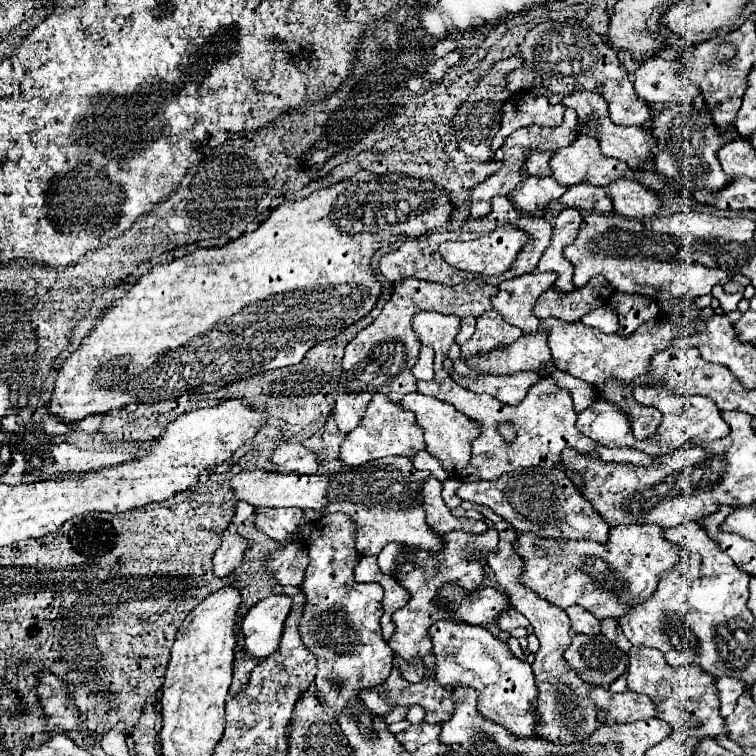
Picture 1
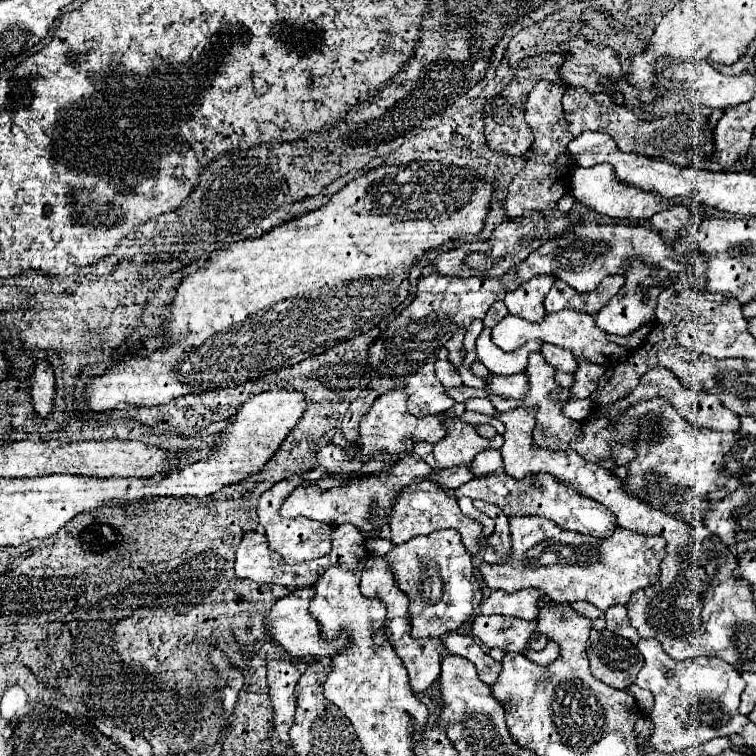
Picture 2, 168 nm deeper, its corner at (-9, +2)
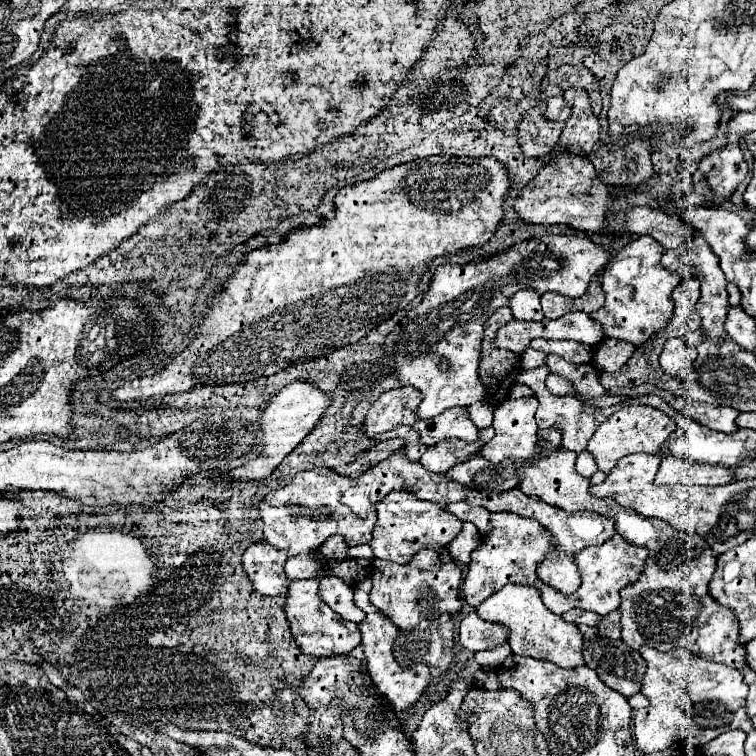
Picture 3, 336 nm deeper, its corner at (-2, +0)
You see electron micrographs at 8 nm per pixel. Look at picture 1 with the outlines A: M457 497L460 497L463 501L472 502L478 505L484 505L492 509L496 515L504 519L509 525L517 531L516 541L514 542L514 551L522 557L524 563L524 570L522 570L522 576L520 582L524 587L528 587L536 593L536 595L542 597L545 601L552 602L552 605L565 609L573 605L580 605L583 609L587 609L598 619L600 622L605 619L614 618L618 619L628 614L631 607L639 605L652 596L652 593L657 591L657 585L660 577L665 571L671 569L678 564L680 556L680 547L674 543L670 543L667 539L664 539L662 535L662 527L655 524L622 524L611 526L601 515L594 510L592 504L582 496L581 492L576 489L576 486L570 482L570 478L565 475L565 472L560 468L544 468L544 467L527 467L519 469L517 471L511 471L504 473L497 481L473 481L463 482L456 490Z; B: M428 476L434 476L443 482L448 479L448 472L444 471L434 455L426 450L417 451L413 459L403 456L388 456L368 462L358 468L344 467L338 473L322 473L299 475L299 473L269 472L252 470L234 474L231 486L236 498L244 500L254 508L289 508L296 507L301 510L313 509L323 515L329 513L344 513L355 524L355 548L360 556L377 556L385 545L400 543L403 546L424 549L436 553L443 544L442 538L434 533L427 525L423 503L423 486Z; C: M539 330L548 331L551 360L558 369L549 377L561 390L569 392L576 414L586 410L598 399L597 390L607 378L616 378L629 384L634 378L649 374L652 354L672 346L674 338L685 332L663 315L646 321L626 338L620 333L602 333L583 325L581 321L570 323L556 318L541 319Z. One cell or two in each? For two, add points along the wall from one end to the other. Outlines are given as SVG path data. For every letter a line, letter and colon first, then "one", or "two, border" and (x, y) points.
A: two, border (611, 526), (605, 542), (581, 538), (564, 539), (540, 536), (531, 531), (517, 532)
B: two, border (412, 459), (411, 463), (416, 468), (426, 469), (431, 475)
C: two, border (558, 370), (563, 370), (587, 382), (596, 390)

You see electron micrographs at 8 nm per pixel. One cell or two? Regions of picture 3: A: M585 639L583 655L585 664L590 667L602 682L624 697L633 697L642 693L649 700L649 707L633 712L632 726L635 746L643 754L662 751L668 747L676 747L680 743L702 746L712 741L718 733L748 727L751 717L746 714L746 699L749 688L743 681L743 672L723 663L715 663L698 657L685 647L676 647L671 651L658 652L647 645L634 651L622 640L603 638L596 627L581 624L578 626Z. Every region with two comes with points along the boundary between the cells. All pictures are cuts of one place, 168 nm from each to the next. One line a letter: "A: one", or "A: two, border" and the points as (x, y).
A: two, border (639, 651), (646, 664), (641, 681), (641, 691)

